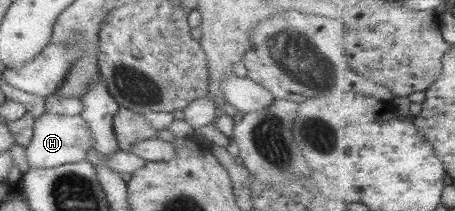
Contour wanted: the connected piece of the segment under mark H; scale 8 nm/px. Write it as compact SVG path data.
M42 114L34 120L32 139L25 146L27 168L55 168L62 164L79 162L85 159L87 149L93 146L93 134L87 124L76 116Z

